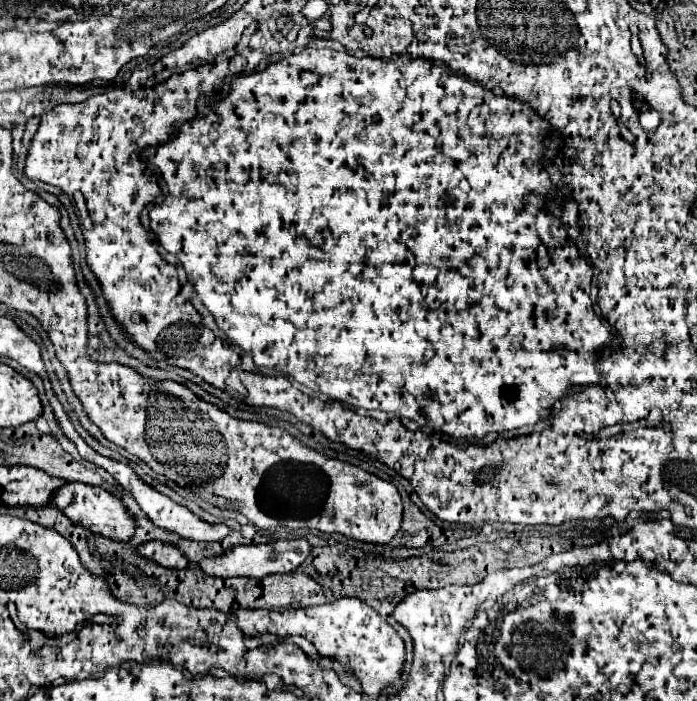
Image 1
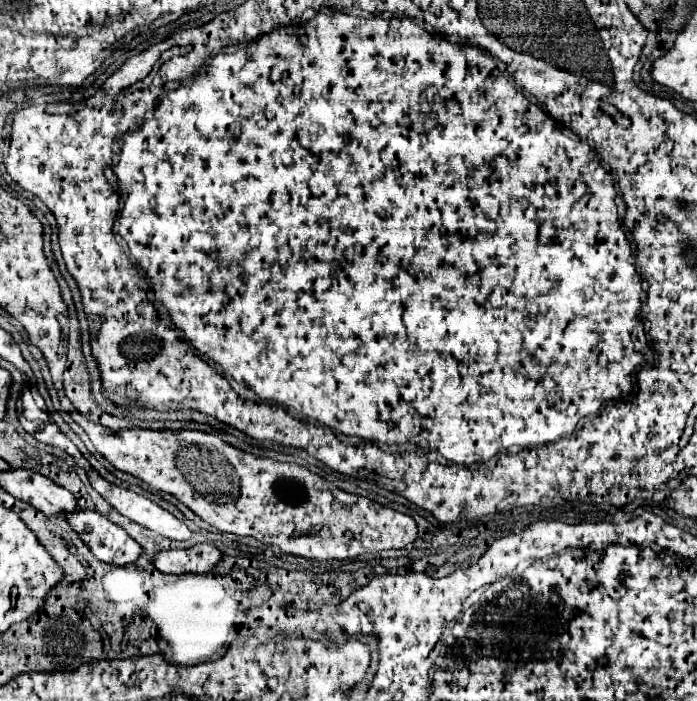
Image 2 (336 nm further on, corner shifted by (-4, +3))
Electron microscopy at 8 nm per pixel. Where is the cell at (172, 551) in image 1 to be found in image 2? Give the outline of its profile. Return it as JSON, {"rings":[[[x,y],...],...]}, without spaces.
{"rings":[[[74,511],[66,515],[74,531],[80,533],[80,539],[90,547],[94,557],[112,565],[136,563],[144,555],[144,549],[116,523],[108,521],[96,511]]]}

